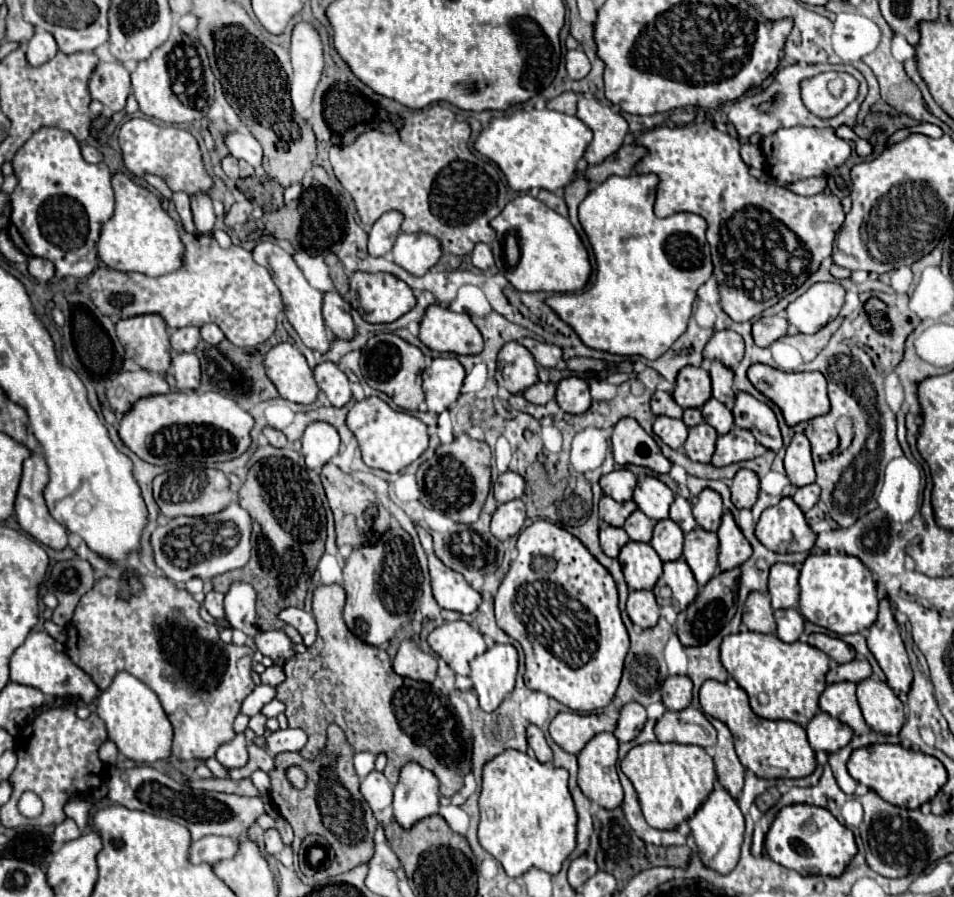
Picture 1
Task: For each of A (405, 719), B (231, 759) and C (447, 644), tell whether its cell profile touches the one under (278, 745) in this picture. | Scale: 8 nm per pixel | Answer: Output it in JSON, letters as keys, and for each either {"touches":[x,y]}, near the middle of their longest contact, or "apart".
{"A":{"touches":[304,732]},"B":"apart","C":"apart"}

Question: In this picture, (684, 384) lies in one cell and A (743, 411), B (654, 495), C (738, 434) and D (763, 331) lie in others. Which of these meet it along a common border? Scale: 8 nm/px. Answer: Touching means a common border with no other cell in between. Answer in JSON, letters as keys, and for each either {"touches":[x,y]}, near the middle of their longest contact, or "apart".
{"A":"apart","B":"apart","C":"apart","D":"apart"}

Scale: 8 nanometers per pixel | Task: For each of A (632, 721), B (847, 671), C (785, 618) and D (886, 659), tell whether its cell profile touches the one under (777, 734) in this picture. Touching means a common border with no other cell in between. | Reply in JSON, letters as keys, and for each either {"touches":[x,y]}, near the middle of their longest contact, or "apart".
{"A":"apart","B":"apart","C":"apart","D":"apart"}

